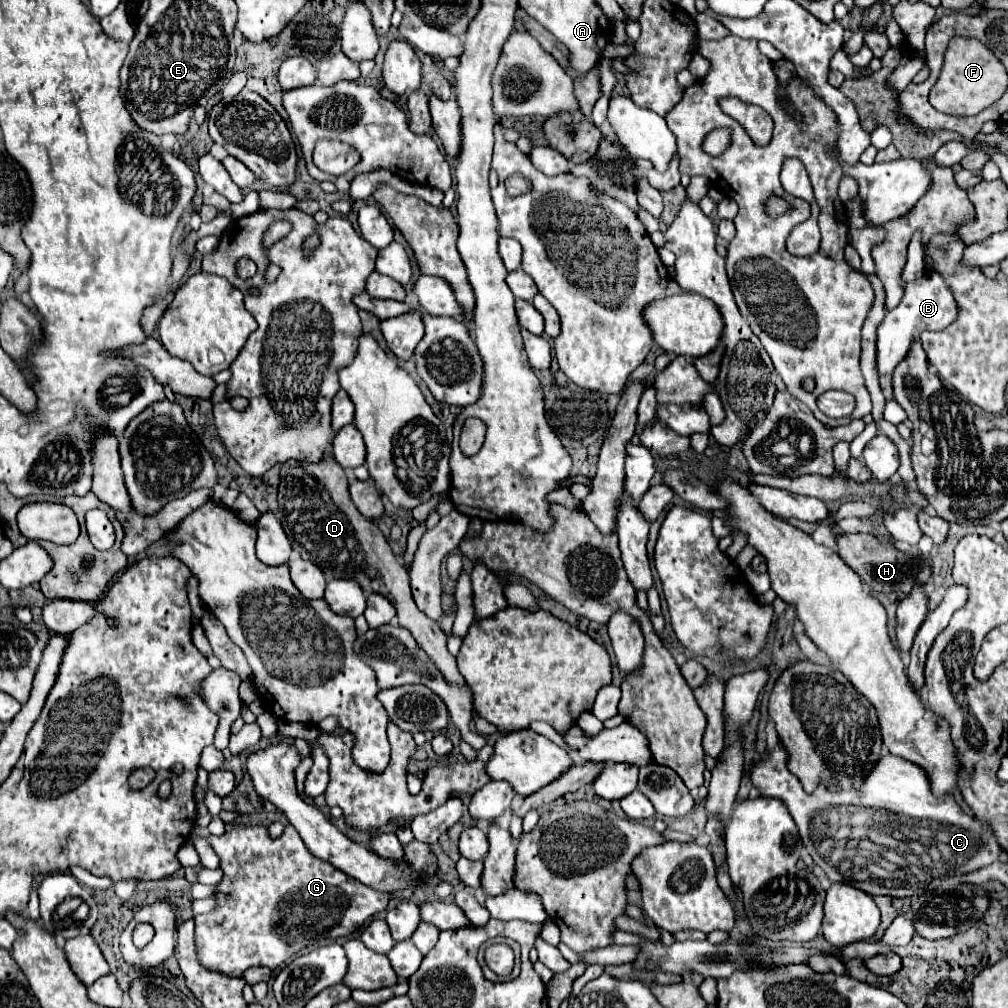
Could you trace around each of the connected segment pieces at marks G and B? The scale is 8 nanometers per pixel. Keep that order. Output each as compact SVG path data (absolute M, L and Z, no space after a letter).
M265 826L231 828L223 836L209 838L223 870L221 882L215 886L217 906L209 914L195 916L197 960L207 970L229 978L243 976L251 966L267 966L275 970L279 964L325 938L349 936L365 924L367 918L379 914L389 904L389 894L363 886L361 882L339 872L331 864L313 858L293 826L285 826L279 838L271 838Z
M939 272L925 274L923 278L905 284L905 298L901 304L885 314L883 324L877 330L877 372L891 374L895 366L905 358L911 350L911 344L921 336L925 330L945 330L957 318L957 306L951 288L945 284Z

